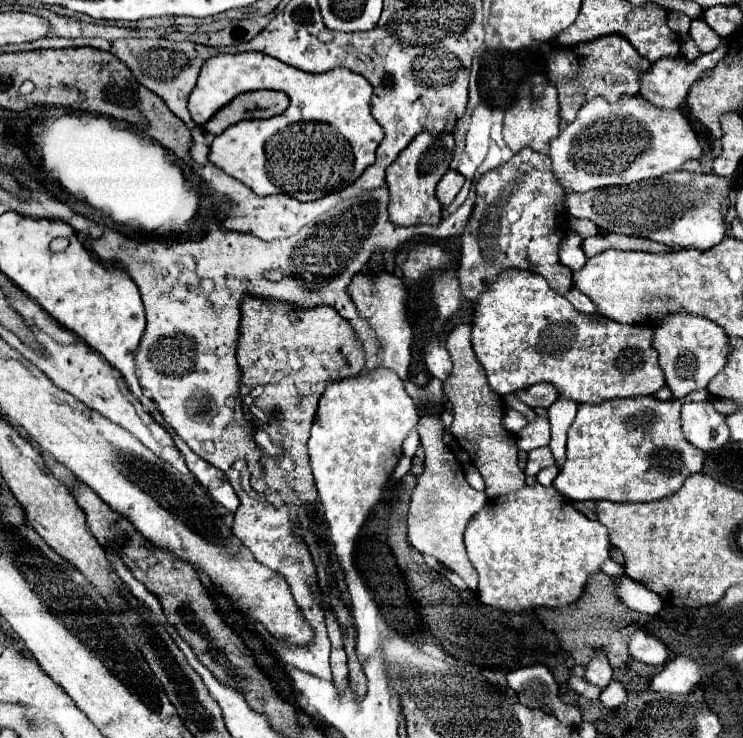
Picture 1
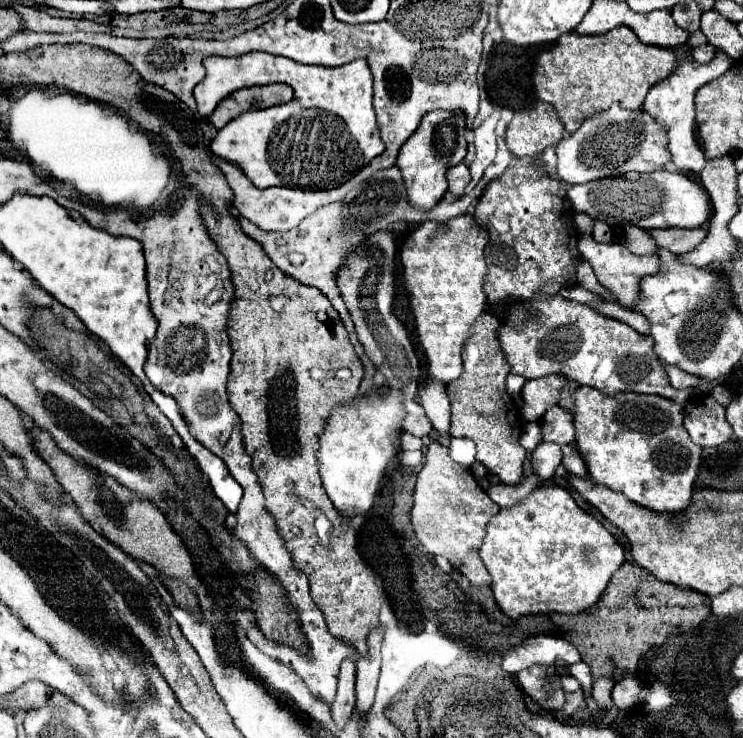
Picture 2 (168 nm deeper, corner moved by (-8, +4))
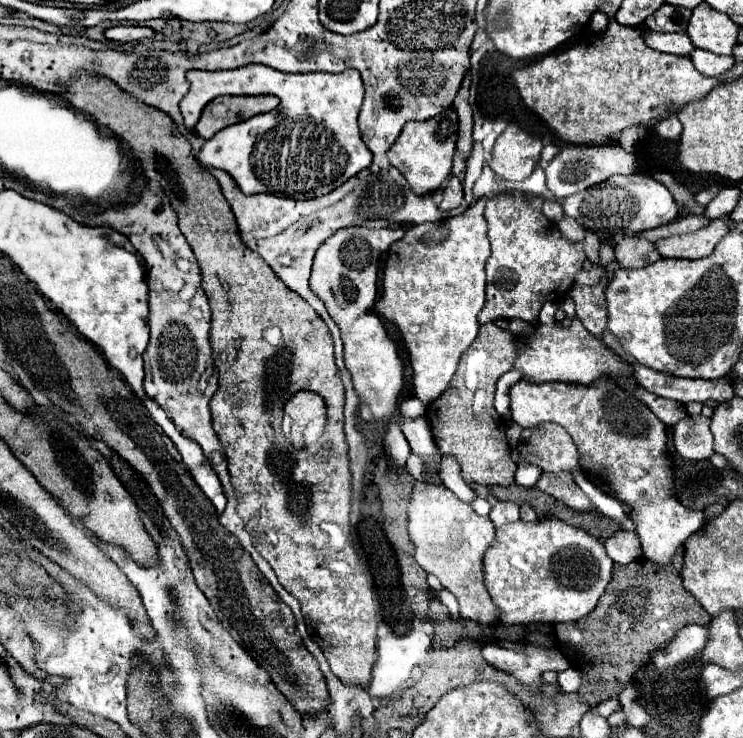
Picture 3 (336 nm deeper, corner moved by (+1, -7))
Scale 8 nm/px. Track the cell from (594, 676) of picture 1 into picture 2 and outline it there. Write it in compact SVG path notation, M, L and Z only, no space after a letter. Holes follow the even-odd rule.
M599 677L595 683L593 683L593 697L595 701L599 703L599 707L603 709L611 709L613 707L613 701L611 701L611 689L613 689L613 681L609 677Z

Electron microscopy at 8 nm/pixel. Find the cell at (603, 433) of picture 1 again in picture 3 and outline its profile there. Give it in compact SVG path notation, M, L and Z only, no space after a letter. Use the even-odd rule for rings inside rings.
M600 376L592 386L580 386L580 384L570 384L570 382L542 382L542 384L536 384L536 382L530 382L530 380L522 378L518 384L514 384L514 386L510 388L510 398L512 398L512 404L510 404L512 420L514 420L516 424L520 424L522 428L534 428L534 426L538 426L538 424L542 424L542 422L554 422L554 424L560 424L560 426L572 436L574 444L578 446L578 450L580 450L580 454L582 454L582 468L584 468L584 472L586 472L588 476L592 476L592 478L598 480L598 482L592 482L592 484L596 484L596 486L602 488L604 492L612 494L612 496L618 498L620 502L624 502L626 508L628 508L628 512L632 514L632 522L636 524L638 536L640 536L640 540L642 540L642 556L644 556L644 558L652 560L652 562L658 564L658 566L666 566L666 564L672 560L672 556L676 554L676 550L678 550L696 530L702 528L702 524L704 524L704 514L702 514L702 512L696 512L696 510L686 510L686 508L674 498L674 492L672 492L672 476L674 476L674 474L672 474L672 468L670 468L670 462L668 462L668 456L666 456L666 426L652 414L652 410L650 410L646 404L642 404L638 398L634 398L634 394L630 394L630 392L622 390L620 386L616 386L612 378Z

